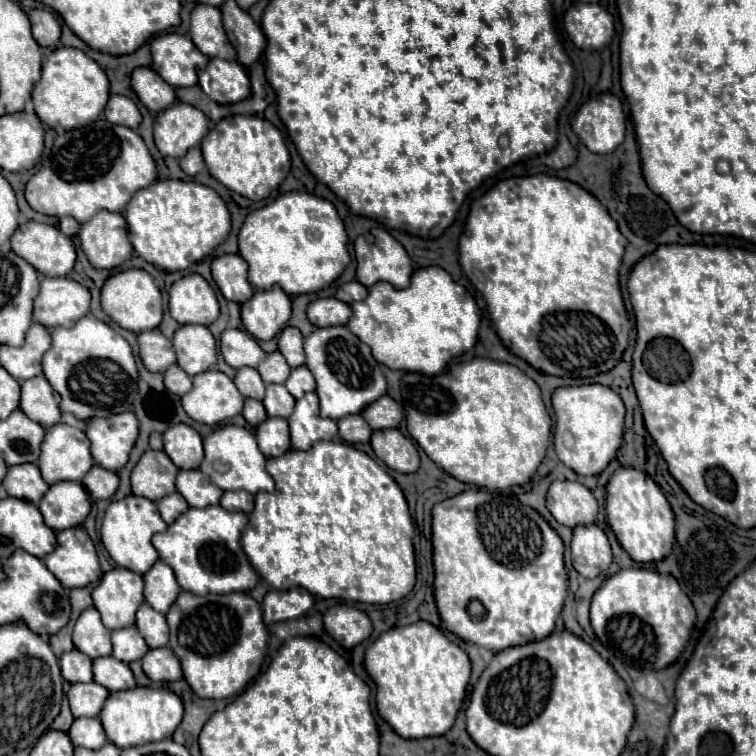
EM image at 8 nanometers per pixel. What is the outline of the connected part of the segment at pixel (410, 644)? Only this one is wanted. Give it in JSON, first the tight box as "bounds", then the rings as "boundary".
{"bounds":[365,620,471,738],"boundary":[[[425,620],[383,632],[365,650],[365,668],[377,684],[377,712],[401,738],[443,736],[455,722],[471,674],[467,652]]]}

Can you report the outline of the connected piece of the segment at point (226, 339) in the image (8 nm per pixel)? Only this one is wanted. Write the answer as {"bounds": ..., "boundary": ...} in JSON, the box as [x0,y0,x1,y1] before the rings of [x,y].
{"bounds":[221,328,265,368],"boundary":[[[227,328],[221,334],[221,352],[229,366],[243,368],[253,366],[257,368],[261,360],[265,360],[265,352],[261,350],[259,342],[245,330],[239,328]]]}

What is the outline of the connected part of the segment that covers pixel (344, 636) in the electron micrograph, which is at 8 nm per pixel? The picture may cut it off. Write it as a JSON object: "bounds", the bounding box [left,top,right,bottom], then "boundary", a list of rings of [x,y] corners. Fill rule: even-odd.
{"bounds":[325,604,373,648],"boundary":[[[335,604],[331,606],[325,616],[325,630],[345,648],[353,648],[369,638],[373,626],[365,612],[357,610],[349,604]]]}

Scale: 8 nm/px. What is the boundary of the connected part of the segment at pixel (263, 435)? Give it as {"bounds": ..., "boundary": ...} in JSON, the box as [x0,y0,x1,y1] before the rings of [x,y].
{"bounds":[257,418,291,456],"boundary":[[[267,418],[257,426],[257,444],[263,456],[281,456],[291,448],[289,424],[285,418]]]}

